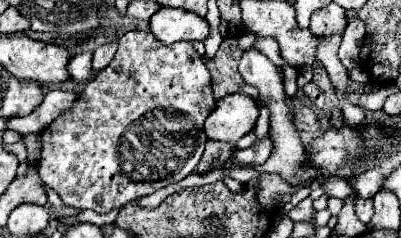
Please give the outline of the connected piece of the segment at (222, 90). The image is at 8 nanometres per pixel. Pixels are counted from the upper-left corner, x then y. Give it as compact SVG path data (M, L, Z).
M229 36L221 42L219 50L217 50L217 56L215 60L207 60L205 58L205 66L209 68L211 76L213 76L213 92L215 92L215 98L223 98L223 96L229 96L229 94L235 94L235 92L243 92L251 98L257 100L259 92L255 86L249 86L241 76L239 76L239 58L241 58L241 48L237 44L237 36Z

